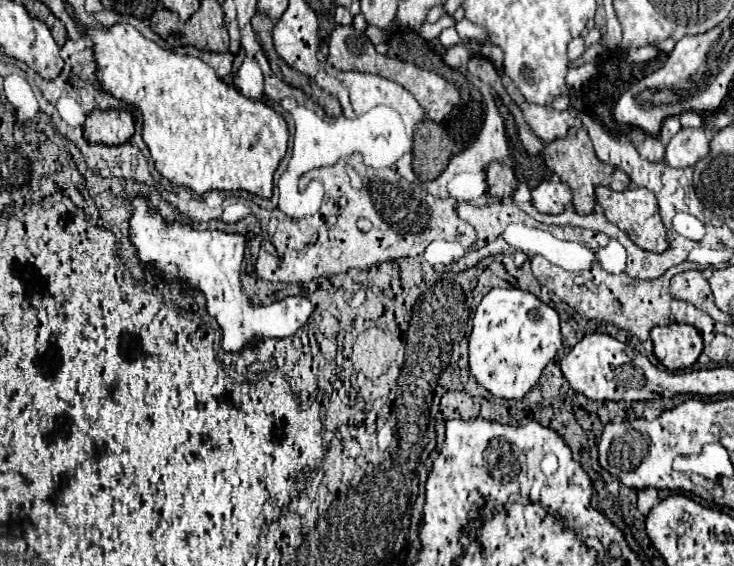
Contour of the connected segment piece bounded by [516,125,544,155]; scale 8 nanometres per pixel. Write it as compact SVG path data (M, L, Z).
M516 125L518 127L518 135L520 135L520 141L524 145L524 149L530 153L530 155L538 155L544 147L544 143L528 129L528 125Z

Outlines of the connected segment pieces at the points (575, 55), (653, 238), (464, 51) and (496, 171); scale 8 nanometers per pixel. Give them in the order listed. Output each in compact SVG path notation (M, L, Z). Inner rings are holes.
M576 37L576 39L570 41L570 45L568 45L568 57L570 57L570 61L580 59L584 55L584 51L586 51L586 45L584 45L582 37Z
M596 187L596 203L604 209L606 219L610 223L614 223L618 229L622 229L640 249L662 253L668 247L666 229L660 221L656 197L652 191L648 191L644 187L628 189L628 191L612 191L608 187Z
M454 45L454 47L444 47L444 63L448 65L448 67L452 67L452 69L458 69L458 67L462 67L462 65L466 65L468 63L468 59L470 59L470 51L468 51L468 47L466 45Z
M492 161L486 167L486 183L488 183L488 195L494 195L498 199L510 197L518 187L514 171L508 165L502 165L496 161Z

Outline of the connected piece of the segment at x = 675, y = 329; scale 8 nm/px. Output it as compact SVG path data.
M664 325L650 331L654 343L654 355L658 361L670 369L686 369L696 363L702 353L702 335L692 329L692 325Z

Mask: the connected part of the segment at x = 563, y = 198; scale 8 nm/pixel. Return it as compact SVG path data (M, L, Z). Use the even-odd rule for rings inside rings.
M542 181L532 191L532 205L540 213L552 213L558 215L564 211L564 207L572 201L572 191L562 181Z

